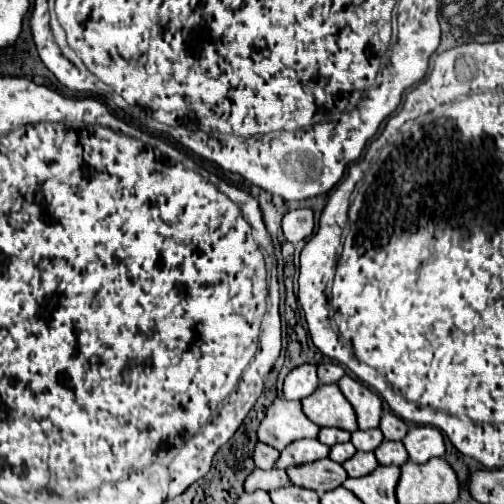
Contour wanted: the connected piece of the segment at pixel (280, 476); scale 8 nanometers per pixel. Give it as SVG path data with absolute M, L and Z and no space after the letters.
M254 468L248 478L244 480L244 490L246 492L254 492L254 490L276 490L276 488L282 488L286 486L290 480L286 476L284 470L278 470L278 468L270 468L268 472L260 470L260 468Z

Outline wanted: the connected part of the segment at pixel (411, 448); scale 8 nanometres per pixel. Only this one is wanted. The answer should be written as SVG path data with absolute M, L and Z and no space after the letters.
M410 426L402 444L412 462L422 464L434 456L444 456L442 432L432 426Z

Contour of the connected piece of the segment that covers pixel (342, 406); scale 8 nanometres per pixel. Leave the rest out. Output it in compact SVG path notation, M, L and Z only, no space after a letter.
M320 384L312 396L302 400L302 412L318 426L334 426L348 432L358 428L356 414L338 384Z

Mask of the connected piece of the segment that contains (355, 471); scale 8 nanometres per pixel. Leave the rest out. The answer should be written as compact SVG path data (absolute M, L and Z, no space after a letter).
M356 452L356 454L354 454L350 460L346 460L342 466L344 466L344 470L346 470L348 476L358 478L358 476L370 474L370 472L378 466L378 462L376 462L374 452Z

